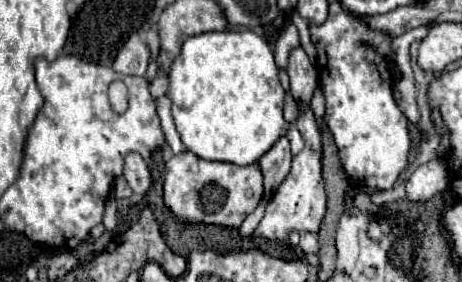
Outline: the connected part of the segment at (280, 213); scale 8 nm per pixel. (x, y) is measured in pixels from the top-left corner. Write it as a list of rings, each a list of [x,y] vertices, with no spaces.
[[[309,105],[303,107],[301,117],[297,119],[297,127],[305,139],[305,149],[293,157],[291,173],[285,179],[285,183],[279,187],[279,191],[273,195],[273,199],[267,203],[265,217],[261,219],[259,227],[253,233],[255,237],[285,241],[289,239],[291,231],[297,231],[297,233],[319,231],[319,223],[325,215],[325,189],[323,189],[323,177],[321,177],[321,133]]]

